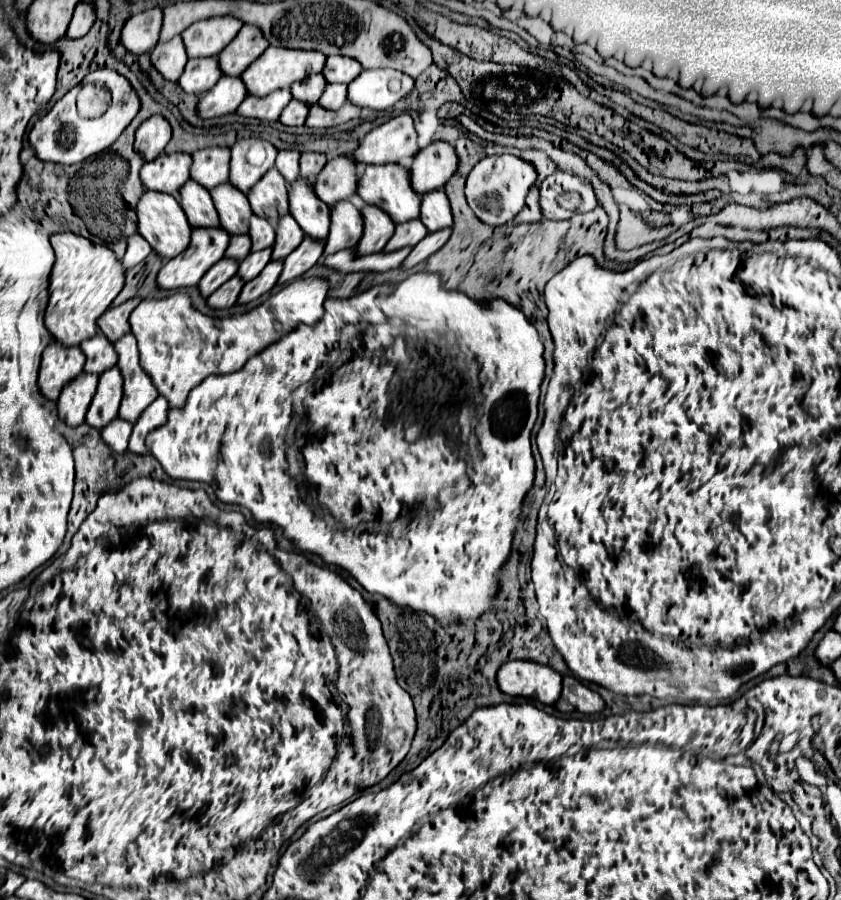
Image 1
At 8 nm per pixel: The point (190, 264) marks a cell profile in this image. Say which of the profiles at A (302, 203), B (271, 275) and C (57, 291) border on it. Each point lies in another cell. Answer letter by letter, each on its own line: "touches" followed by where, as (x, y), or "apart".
A: apart
B: apart
C: apart

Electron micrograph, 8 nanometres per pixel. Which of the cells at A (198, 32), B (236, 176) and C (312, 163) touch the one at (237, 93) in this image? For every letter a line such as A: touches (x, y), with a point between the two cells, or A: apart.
A: apart
B: apart
C: apart

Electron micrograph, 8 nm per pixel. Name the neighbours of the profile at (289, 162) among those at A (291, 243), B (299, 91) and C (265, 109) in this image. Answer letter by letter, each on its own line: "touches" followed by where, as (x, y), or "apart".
A: apart
B: apart
C: apart

